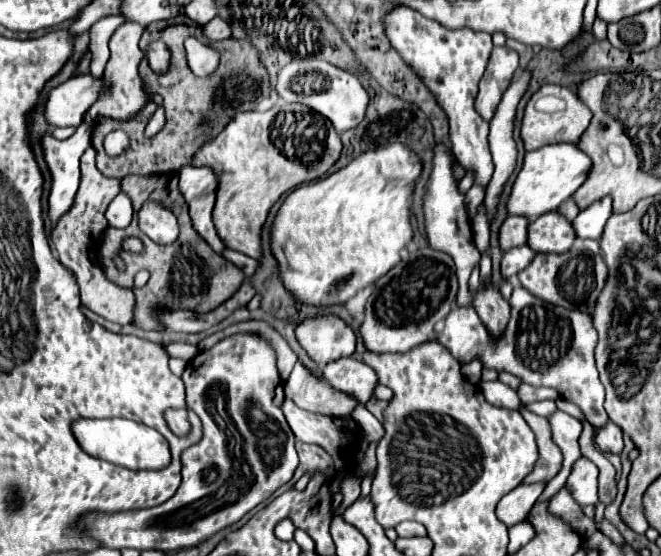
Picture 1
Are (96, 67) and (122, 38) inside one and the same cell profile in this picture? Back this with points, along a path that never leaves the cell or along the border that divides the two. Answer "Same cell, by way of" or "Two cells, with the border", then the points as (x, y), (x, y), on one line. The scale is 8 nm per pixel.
Two cells, with the border (104, 76), (107, 61), (111, 57), (109, 41), (113, 33), (127, 21)

